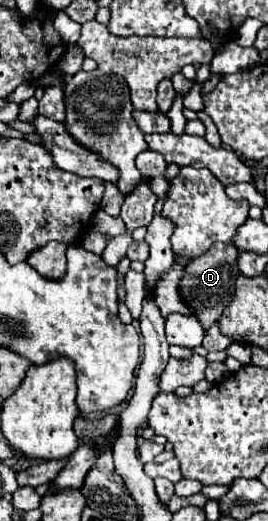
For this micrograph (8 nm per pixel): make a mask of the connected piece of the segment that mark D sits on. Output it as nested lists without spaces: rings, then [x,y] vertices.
[[[215,244],[211,250],[207,250],[203,256],[191,260],[187,264],[187,274],[181,284],[181,292],[185,302],[195,310],[195,316],[207,330],[215,320],[219,320],[221,312],[227,308],[227,304],[233,298],[235,292],[235,280],[241,274],[239,268],[235,266],[239,258],[239,248],[235,244]]]

